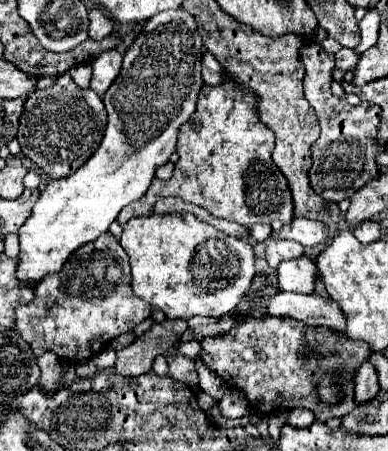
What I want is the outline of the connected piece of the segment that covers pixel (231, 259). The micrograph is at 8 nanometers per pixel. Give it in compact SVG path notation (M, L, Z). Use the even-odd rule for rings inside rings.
M193 214L135 216L123 226L121 244L131 258L133 294L157 306L167 318L207 316L219 318L231 312L249 290L255 266L253 248L227 236Z

